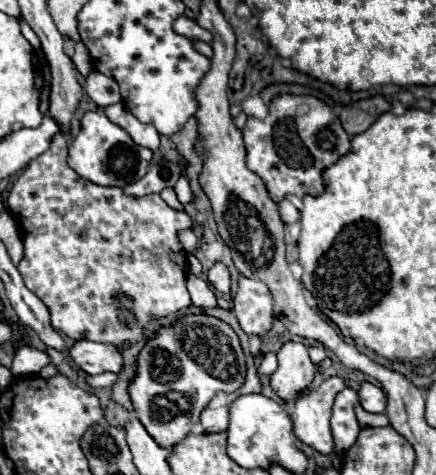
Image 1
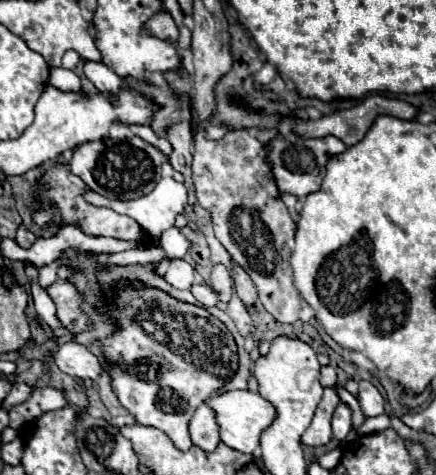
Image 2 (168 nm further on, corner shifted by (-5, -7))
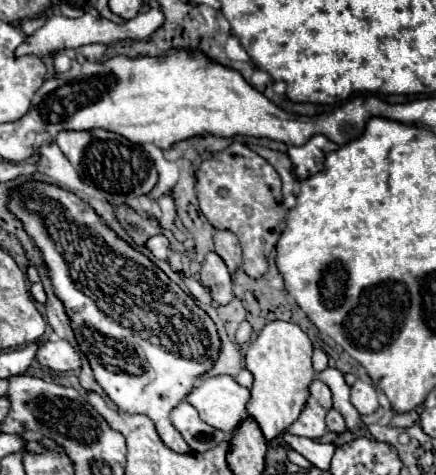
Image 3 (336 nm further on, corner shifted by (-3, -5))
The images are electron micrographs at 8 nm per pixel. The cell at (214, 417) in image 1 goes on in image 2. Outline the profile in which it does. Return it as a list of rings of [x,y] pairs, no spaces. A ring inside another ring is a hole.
[[[200,404],[190,420],[190,438],[192,444],[202,448],[204,452],[212,452],[216,450],[216,446],[220,444],[220,436],[218,436],[218,424],[214,420],[214,412],[210,412],[210,408],[206,404]]]

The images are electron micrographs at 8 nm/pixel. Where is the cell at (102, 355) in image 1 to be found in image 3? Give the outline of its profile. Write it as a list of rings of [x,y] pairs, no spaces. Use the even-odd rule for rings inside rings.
[[[52,340],[52,342],[46,342],[36,352],[36,360],[42,366],[48,366],[48,368],[60,370],[60,372],[78,370],[82,366],[80,354],[72,348],[72,344],[68,340]]]

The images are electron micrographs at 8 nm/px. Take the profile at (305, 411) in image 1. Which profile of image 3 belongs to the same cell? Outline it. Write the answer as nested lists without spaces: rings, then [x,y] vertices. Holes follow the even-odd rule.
[[[314,380],[310,384],[310,398],[306,408],[302,410],[300,418],[288,428],[288,434],[294,436],[304,436],[310,440],[318,440],[322,438],[328,428],[326,428],[326,414],[332,408],[332,392],[328,388],[328,384],[324,384],[322,380]]]

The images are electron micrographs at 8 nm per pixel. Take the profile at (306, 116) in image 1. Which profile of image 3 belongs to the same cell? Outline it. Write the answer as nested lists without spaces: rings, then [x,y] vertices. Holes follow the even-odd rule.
[[[312,136],[304,146],[288,146],[288,156],[292,166],[292,172],[298,180],[312,178],[324,168],[324,158],[334,152],[338,144],[334,144],[326,136]]]

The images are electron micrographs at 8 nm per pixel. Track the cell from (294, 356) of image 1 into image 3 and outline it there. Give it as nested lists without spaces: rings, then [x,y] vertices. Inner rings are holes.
[[[270,322],[264,326],[264,330],[258,334],[258,338],[248,346],[246,350],[246,368],[254,376],[254,386],[250,390],[252,398],[248,402],[248,416],[258,422],[266,442],[272,442],[274,438],[284,436],[288,426],[296,422],[300,412],[304,410],[308,402],[308,386],[312,384],[316,372],[312,368],[312,342],[310,338],[300,330],[300,326],[292,322]]]

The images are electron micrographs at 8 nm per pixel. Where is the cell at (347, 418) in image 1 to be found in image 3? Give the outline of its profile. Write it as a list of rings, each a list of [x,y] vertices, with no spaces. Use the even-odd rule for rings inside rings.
[[[332,408],[332,410],[328,412],[328,416],[326,416],[326,424],[328,424],[328,430],[330,430],[330,432],[336,432],[336,434],[342,434],[342,432],[346,430],[342,414],[340,414],[338,410],[334,410],[334,408]]]

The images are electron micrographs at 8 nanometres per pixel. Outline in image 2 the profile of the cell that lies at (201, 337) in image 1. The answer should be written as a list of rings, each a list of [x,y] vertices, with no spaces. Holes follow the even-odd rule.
[[[124,280],[116,284],[112,292],[106,292],[106,316],[114,322],[116,330],[110,336],[110,344],[102,346],[104,358],[108,362],[108,374],[112,378],[112,390],[120,404],[136,418],[138,424],[154,426],[162,430],[178,450],[186,452],[192,446],[188,434],[188,422],[198,404],[206,402],[210,394],[218,392],[226,380],[238,368],[236,342],[228,328],[214,318],[204,306],[186,304],[172,298],[168,292],[144,286],[142,282]]]

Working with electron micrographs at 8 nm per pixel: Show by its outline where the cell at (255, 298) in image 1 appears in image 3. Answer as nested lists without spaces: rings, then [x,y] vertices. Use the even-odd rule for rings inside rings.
[[[216,230],[214,242],[216,242],[216,254],[224,260],[230,274],[240,270],[240,266],[242,266],[242,250],[240,250],[238,238],[228,230]]]

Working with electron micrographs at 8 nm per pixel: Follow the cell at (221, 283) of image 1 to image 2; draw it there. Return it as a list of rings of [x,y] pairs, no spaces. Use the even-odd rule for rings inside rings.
[[[216,264],[210,274],[210,286],[216,290],[218,298],[222,302],[228,302],[232,298],[232,276],[230,270],[222,264]]]

